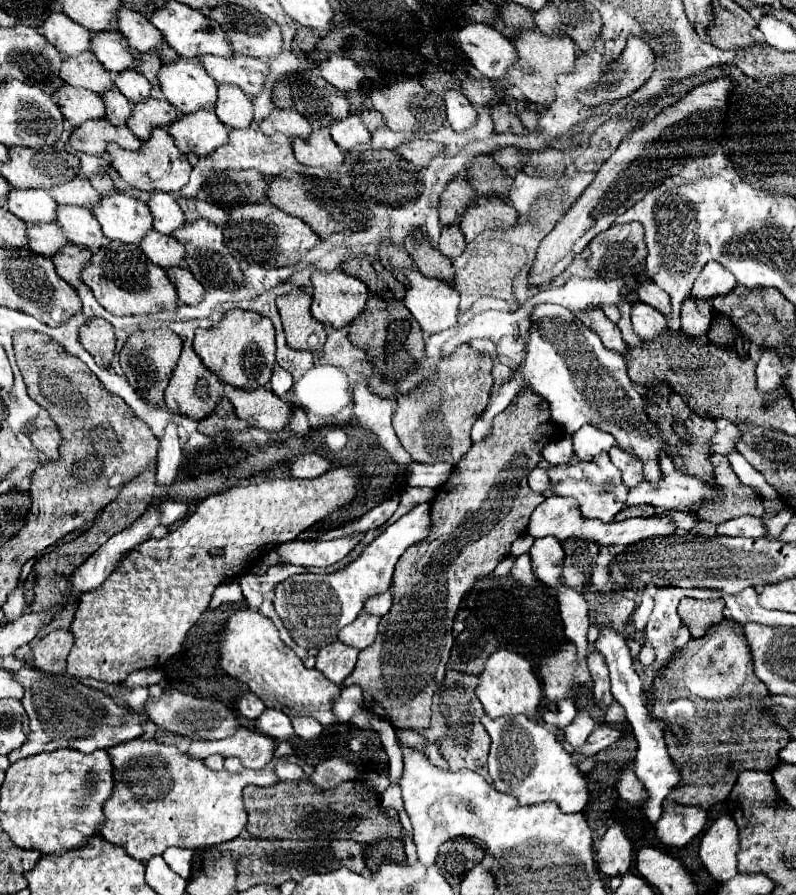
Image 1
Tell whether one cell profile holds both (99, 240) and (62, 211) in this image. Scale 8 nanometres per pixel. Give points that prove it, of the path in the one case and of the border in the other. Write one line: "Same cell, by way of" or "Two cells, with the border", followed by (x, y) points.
Same cell, by way of (92, 240)

